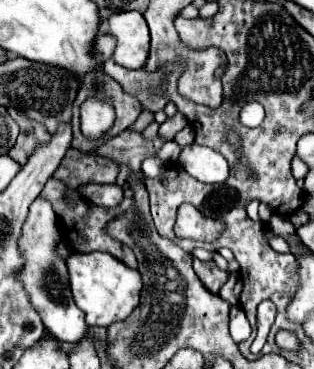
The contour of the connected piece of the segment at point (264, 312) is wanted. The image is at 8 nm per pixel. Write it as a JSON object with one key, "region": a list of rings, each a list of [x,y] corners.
{"region":[[[262,301],[258,305],[258,331],[256,331],[256,337],[250,345],[250,351],[252,353],[260,353],[260,349],[264,347],[266,339],[268,339],[268,331],[274,323],[274,317],[276,317],[276,307],[272,301]]]}

